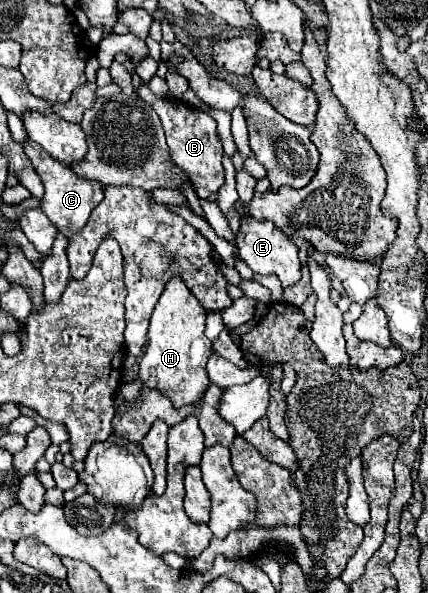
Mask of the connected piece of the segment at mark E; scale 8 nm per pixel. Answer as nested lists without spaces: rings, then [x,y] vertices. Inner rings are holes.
[[[242,217],[242,225],[236,233],[236,247],[238,247],[238,255],[242,261],[248,263],[248,267],[254,271],[254,273],[260,273],[260,275],[270,275],[270,273],[276,273],[278,279],[282,281],[282,287],[288,287],[292,283],[296,283],[300,279],[300,261],[298,261],[298,247],[272,223],[272,221],[254,221],[254,217]]]

